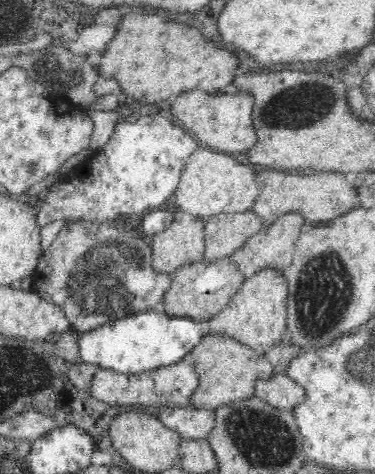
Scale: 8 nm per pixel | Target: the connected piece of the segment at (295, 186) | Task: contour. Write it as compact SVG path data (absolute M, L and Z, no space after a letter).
M262 168L256 180L260 185L260 195L255 199L251 208L263 216L266 225L270 225L277 217L289 211L302 211L309 223L317 224L345 212L349 204L357 204L358 192L341 173L317 172L313 176L289 172L283 168Z

